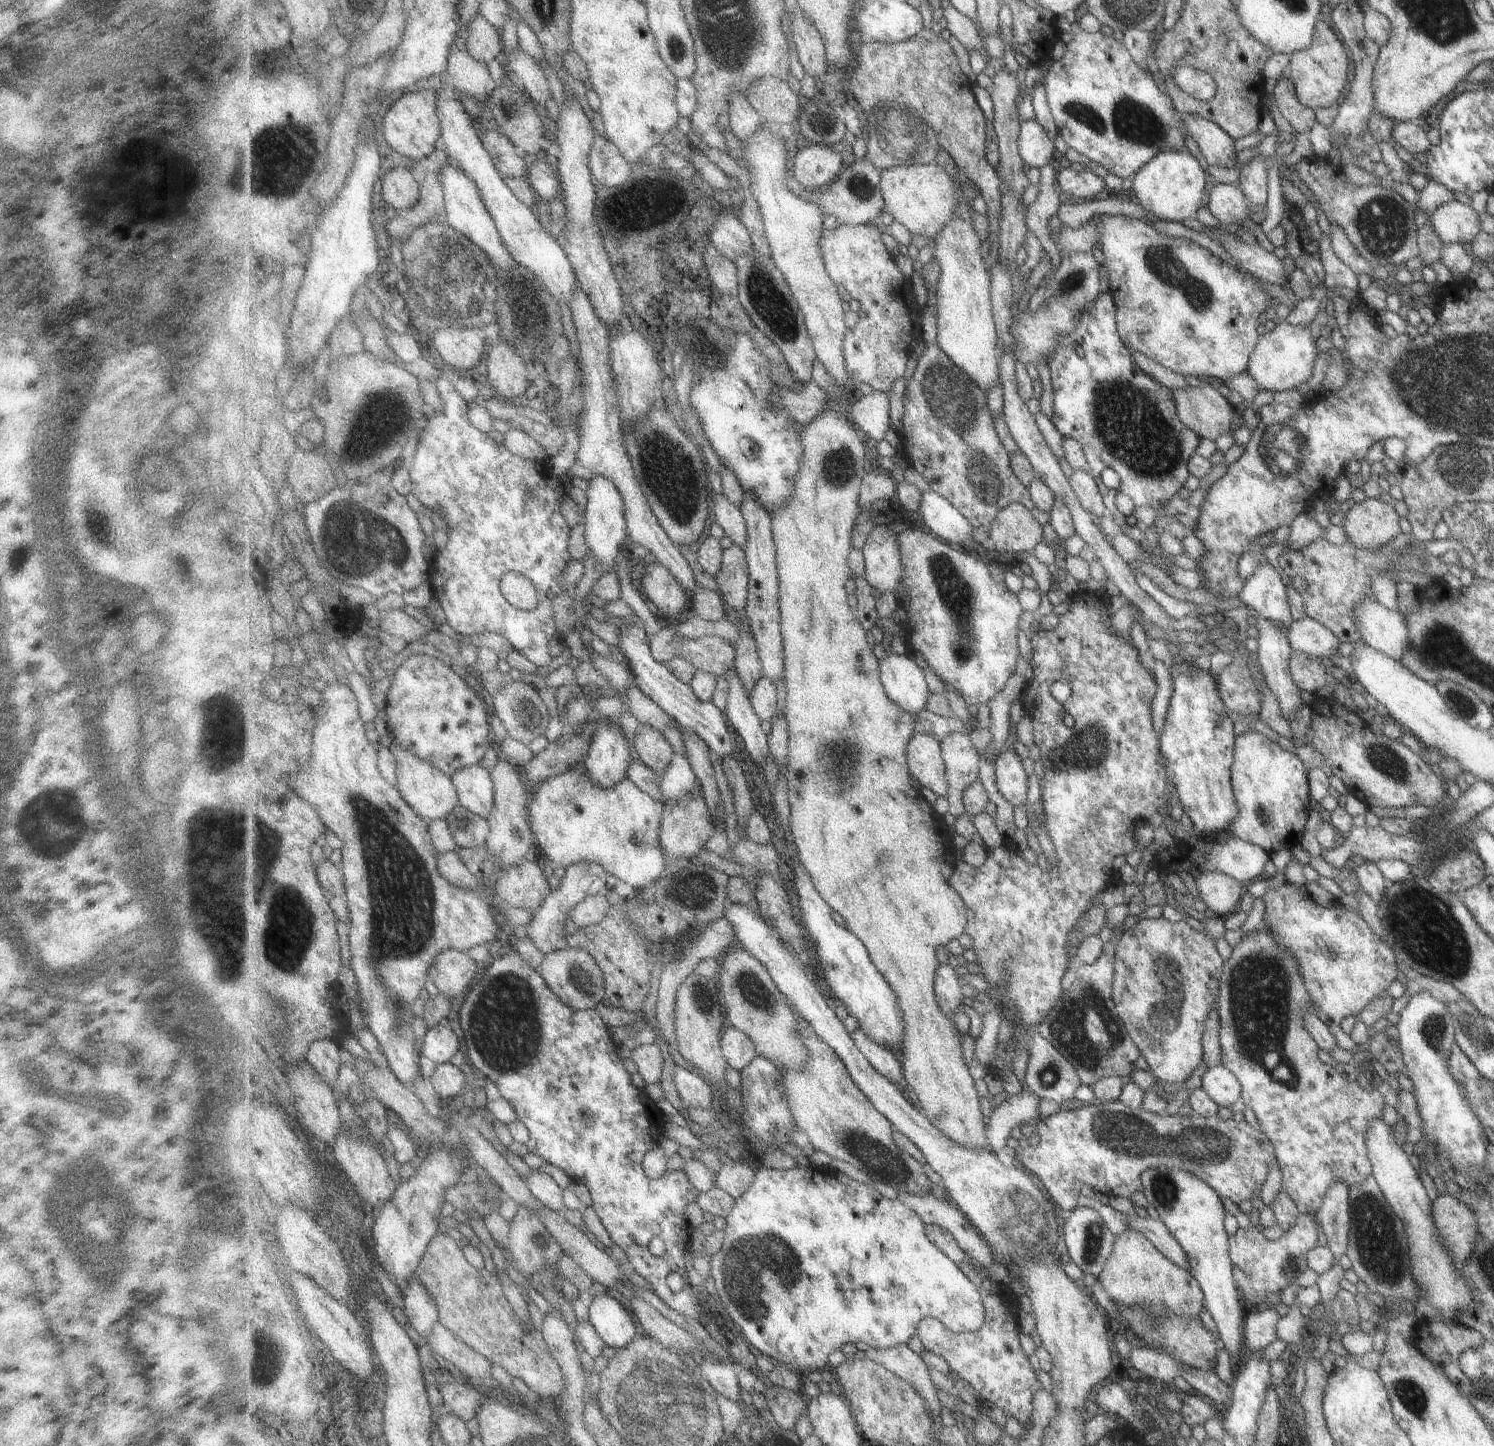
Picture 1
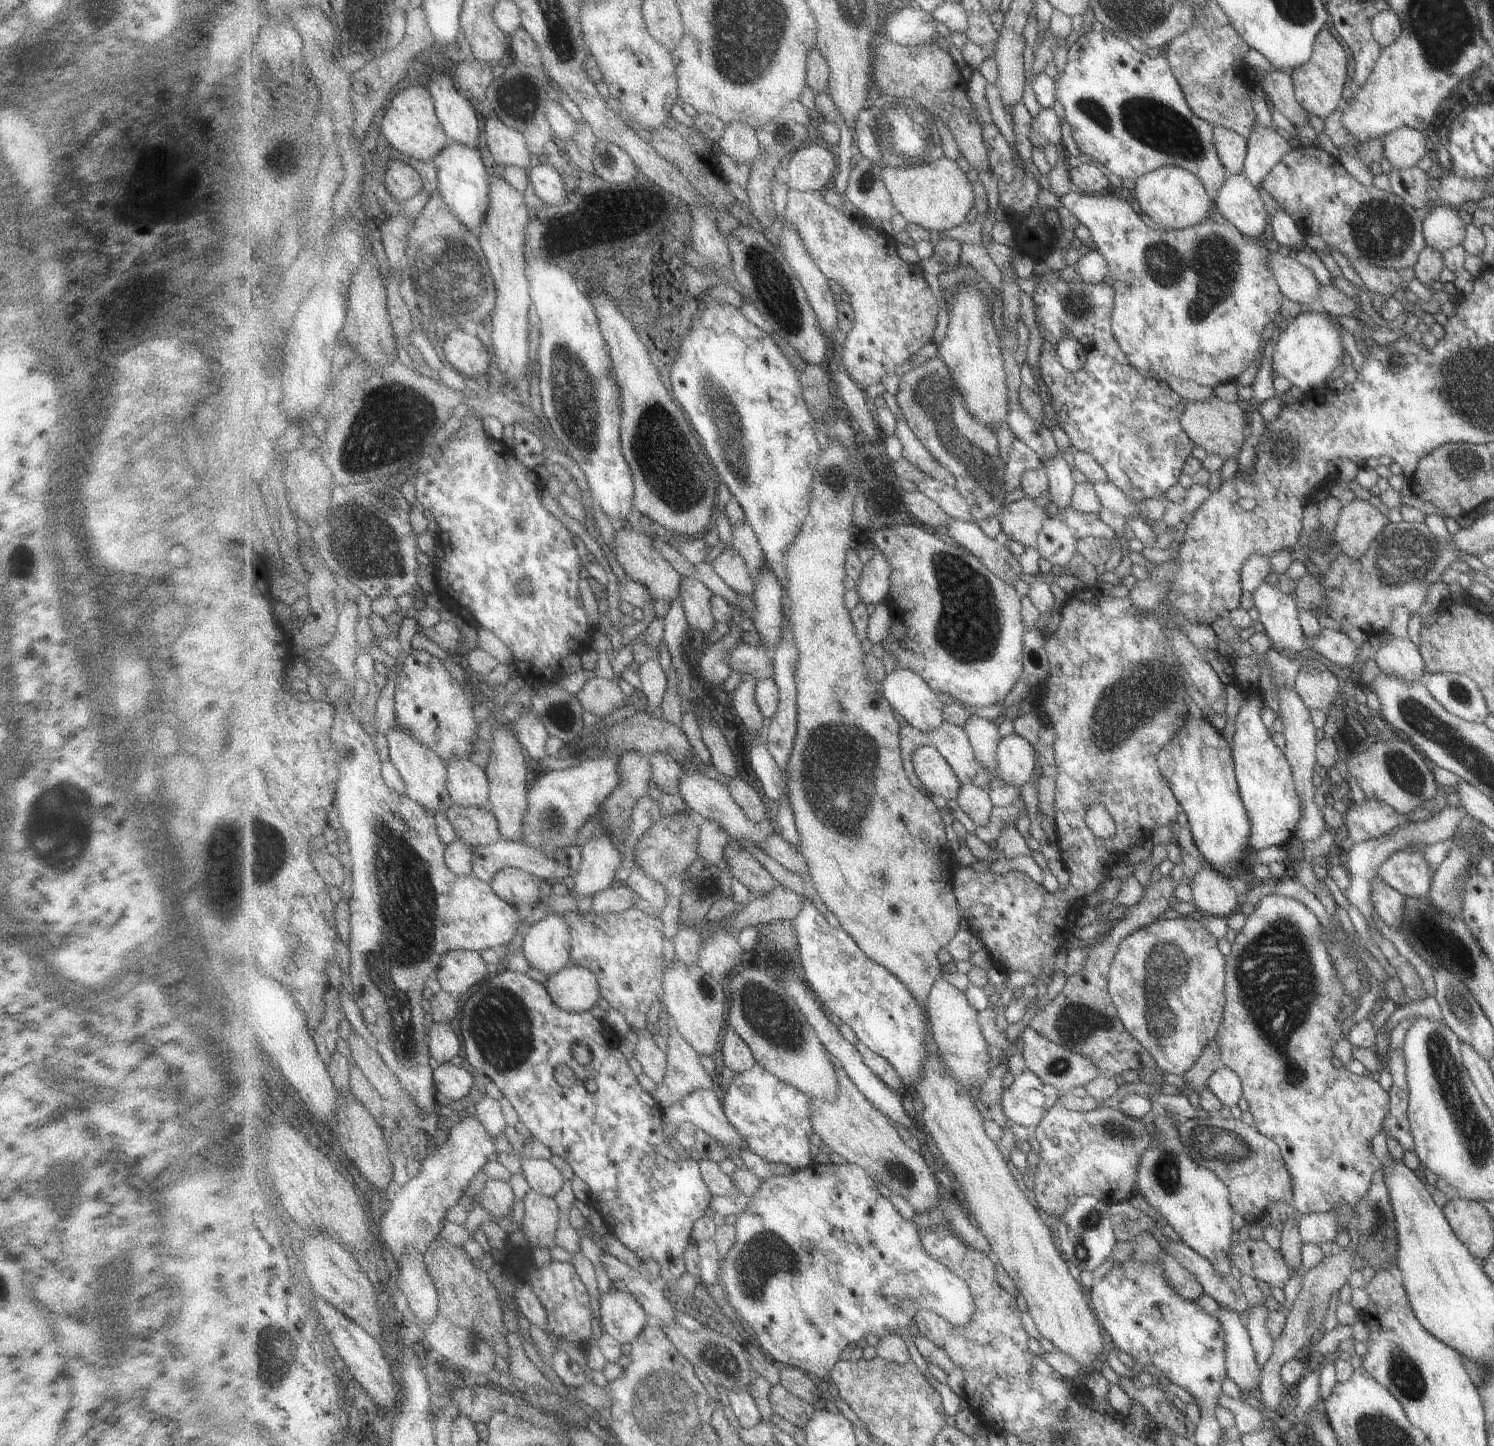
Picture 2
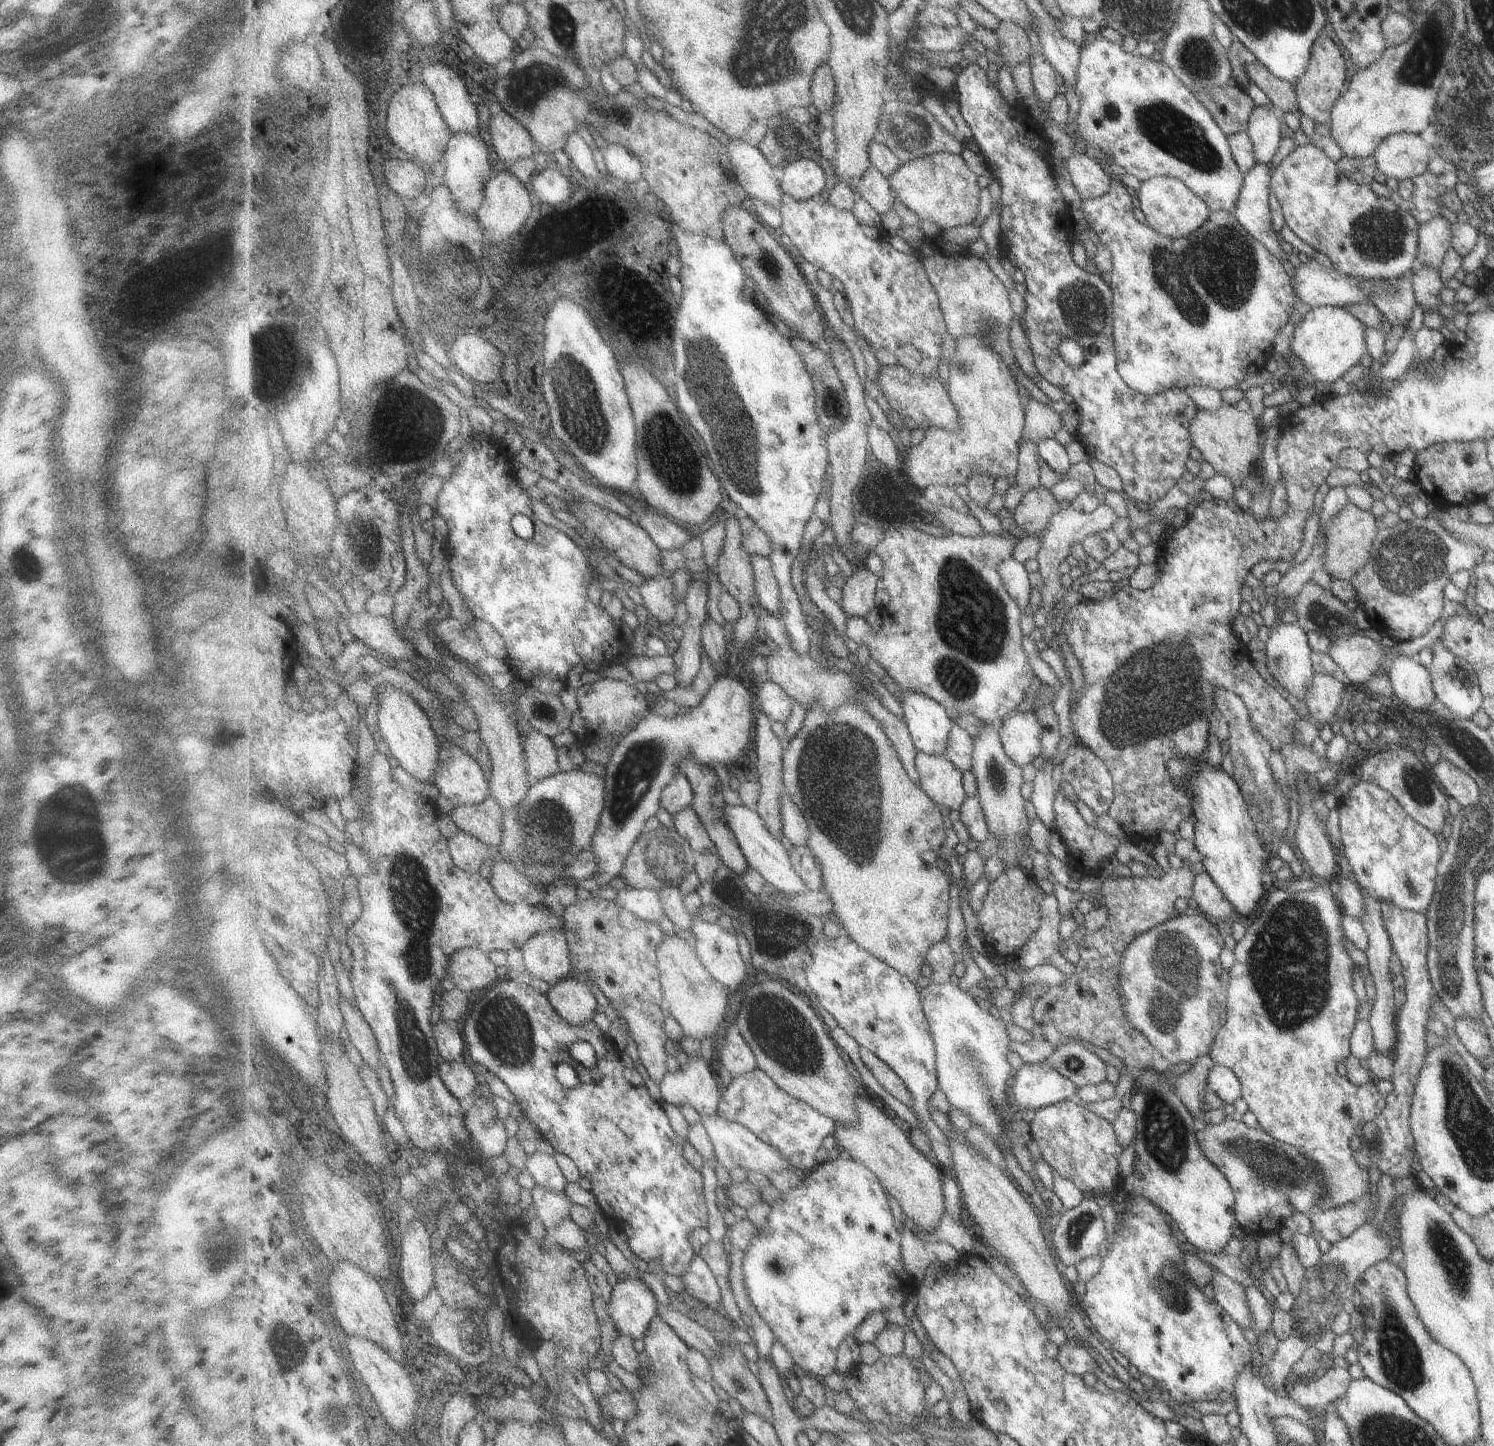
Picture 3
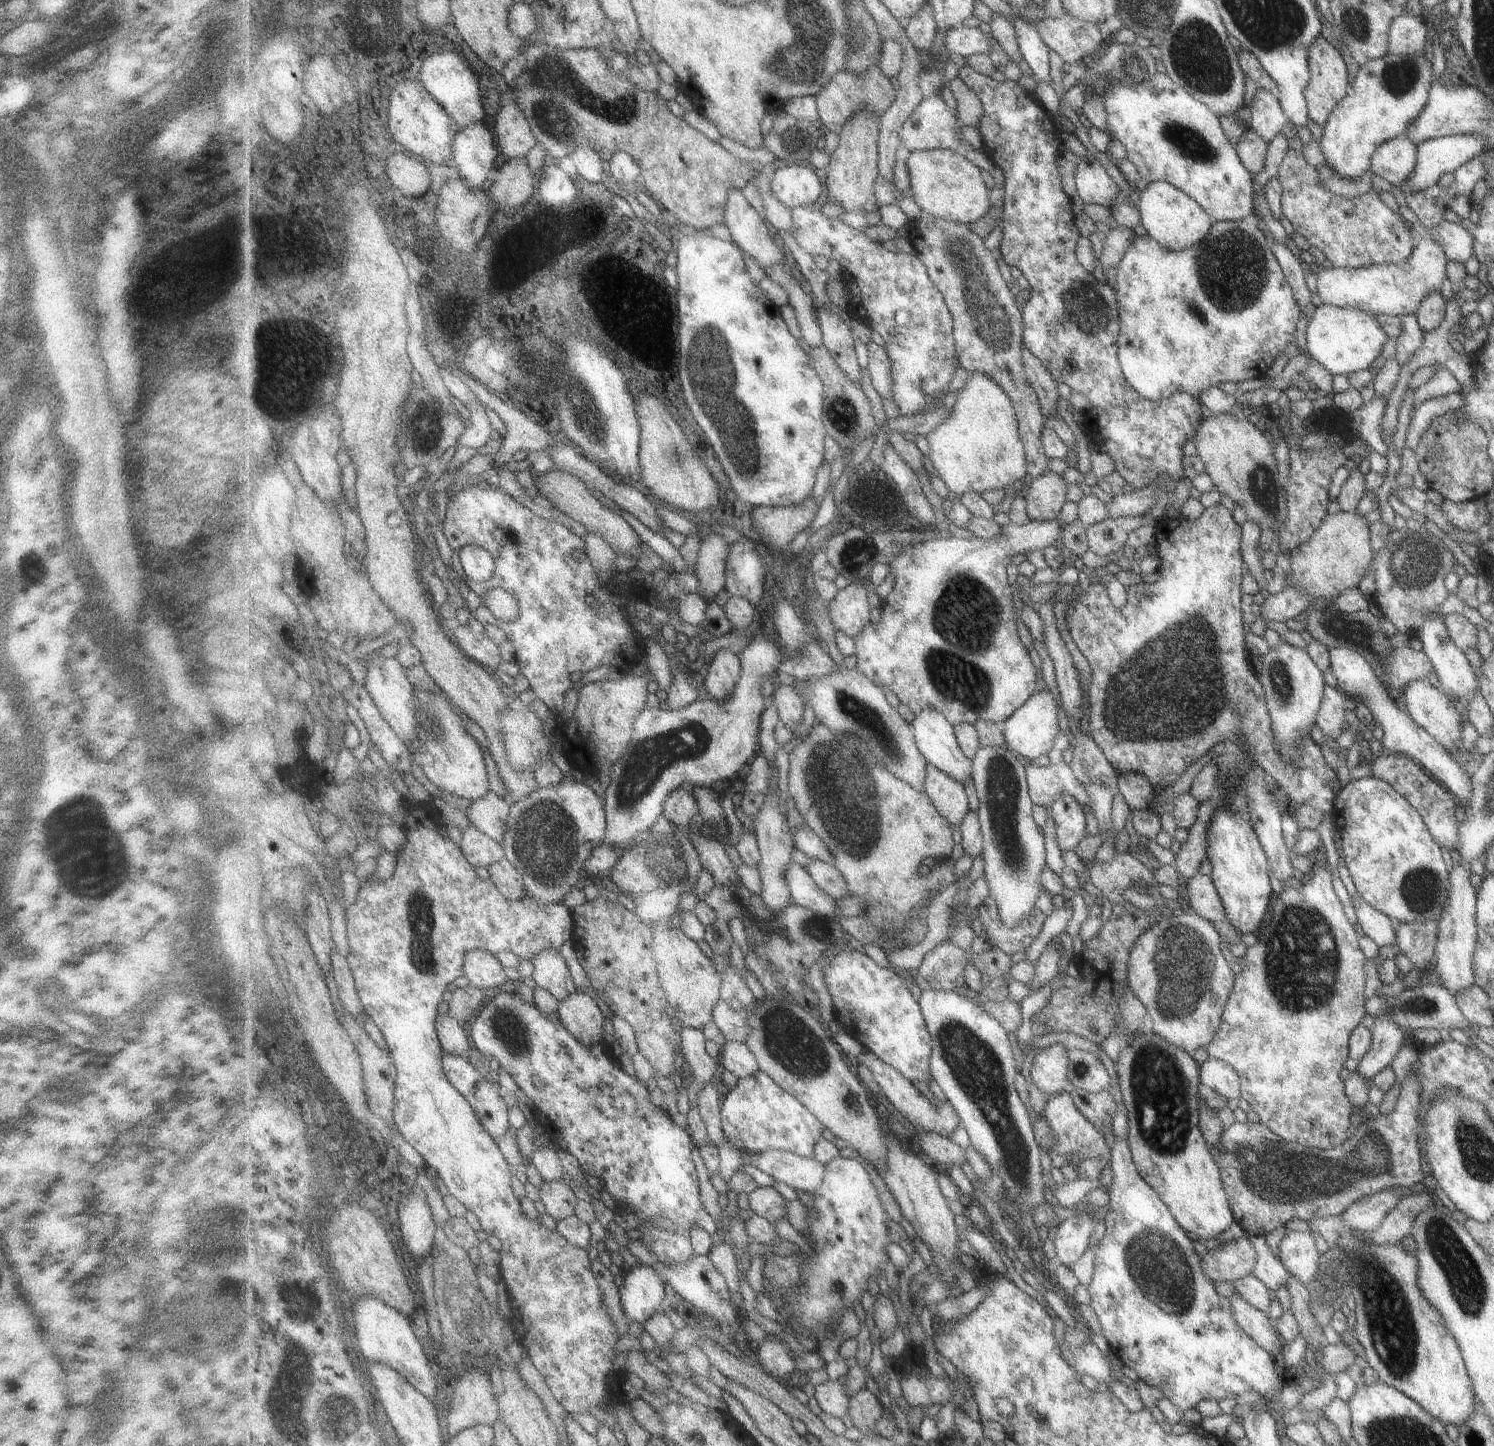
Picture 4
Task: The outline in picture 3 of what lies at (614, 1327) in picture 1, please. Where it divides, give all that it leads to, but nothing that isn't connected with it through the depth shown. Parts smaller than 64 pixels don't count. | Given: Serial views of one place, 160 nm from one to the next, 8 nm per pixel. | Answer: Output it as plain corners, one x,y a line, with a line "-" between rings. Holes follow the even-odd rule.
629,1276
619,1277
607,1305
609,1317
615,1328
621,1335
630,1336
633,1340
646,1335
653,1319
658,1316
659,1308
659,1298
652,1287
640,1278

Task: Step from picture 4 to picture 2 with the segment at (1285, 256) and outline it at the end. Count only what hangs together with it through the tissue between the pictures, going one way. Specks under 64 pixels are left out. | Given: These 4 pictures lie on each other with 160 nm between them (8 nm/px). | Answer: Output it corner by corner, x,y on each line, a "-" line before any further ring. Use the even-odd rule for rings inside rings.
1239,172
1228,175
1212,202
1218,214
1225,217
1242,235
1258,236
1265,230
1268,215
1257,187

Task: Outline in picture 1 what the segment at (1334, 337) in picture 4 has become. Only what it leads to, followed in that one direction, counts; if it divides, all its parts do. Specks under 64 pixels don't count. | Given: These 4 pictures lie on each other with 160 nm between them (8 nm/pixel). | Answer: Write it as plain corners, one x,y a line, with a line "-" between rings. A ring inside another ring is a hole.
1285,322
1269,332
1260,330
1257,343
1245,368
1249,376
1255,381
1257,390
1265,389
1273,393
1295,389
1311,377
1311,368
1316,361
1315,338
1311,336
1307,326
1291,326

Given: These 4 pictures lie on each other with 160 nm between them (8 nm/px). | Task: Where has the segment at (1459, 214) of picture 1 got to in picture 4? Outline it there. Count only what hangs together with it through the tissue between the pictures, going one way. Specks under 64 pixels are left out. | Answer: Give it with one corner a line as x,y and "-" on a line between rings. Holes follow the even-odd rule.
1427,234
1419,237
1409,257
1395,266
1377,264
1377,266
1355,270
1313,267
1316,281
1315,293
1323,305
1351,307
1371,315
1414,314
1423,296
1427,296
1433,290
1435,292
1440,290
1441,282
1445,278
1446,263
1441,244

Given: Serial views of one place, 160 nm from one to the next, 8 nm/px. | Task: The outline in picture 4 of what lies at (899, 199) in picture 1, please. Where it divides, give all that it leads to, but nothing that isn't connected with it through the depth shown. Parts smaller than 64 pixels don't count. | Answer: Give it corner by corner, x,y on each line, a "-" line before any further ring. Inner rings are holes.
951,149
916,150
905,155
911,188
907,196
923,211
936,217
969,225
992,210
991,190
983,180
983,172
971,160

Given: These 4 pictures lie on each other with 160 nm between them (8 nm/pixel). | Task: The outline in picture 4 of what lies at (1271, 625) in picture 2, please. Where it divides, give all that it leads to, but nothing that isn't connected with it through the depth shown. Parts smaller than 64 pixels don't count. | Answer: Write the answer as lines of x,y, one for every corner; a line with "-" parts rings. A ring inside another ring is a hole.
1282,641
1279,646
1269,648
1260,659
1263,666
1257,676
1265,694
1275,750
1285,762
1291,762
1299,756
1301,738
1309,734
1309,728
1315,723
1315,712
1321,703
1325,682
1309,654
1303,648
1294,647
1287,642

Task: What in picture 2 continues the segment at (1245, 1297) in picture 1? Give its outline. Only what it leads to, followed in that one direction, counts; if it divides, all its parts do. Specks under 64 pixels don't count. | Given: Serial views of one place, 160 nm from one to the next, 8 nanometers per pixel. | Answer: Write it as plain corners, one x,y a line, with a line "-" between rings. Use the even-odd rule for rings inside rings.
1336,1209
1327,1211
1324,1213
1311,1213
1306,1215
1300,1215
1296,1223
1298,1230
1298,1235
1300,1236
1300,1242
1303,1243
1313,1243
1316,1245
1321,1245
1327,1240
1335,1241
1336,1236
1342,1230
1342,1226
1338,1221
1337,1215
1334,1213
-
1236,1240
1231,1244
1230,1264
1251,1278
1257,1278
1270,1287
1283,1288
1291,1270
1283,1262
1280,1252
1273,1250
1264,1240

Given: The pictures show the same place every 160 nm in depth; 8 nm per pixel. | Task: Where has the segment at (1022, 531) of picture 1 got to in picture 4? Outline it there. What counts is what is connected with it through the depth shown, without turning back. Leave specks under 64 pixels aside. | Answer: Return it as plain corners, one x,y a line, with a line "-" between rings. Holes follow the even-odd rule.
1049,471
1045,475
1027,481
1027,514
1031,521
1047,522
1060,517
1061,508
1067,502
1067,480

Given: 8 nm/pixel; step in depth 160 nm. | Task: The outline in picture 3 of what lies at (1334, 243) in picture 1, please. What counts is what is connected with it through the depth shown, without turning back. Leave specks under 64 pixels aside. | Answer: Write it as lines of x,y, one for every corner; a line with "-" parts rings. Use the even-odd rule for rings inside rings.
1407,271
1400,277
1389,279
1372,278
1372,294
1369,302
1379,309
1390,326
1401,325
1405,328
1411,310
1416,304
1410,284
1411,272

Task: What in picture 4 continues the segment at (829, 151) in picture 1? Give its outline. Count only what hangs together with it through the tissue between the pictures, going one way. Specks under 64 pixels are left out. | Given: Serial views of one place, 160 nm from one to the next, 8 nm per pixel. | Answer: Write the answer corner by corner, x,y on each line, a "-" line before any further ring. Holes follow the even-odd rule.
781,164
772,174
773,194
790,209
815,204
823,194
823,184
811,165

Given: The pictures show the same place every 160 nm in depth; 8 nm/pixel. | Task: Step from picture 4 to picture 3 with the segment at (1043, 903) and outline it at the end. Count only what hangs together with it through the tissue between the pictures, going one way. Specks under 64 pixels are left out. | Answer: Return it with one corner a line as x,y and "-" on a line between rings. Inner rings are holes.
1021,867
1003,871
996,881
989,884
982,907
976,915
987,944
993,946
1001,957
1013,960
1018,950
1039,930
1042,921
1041,903
1047,897
1030,871

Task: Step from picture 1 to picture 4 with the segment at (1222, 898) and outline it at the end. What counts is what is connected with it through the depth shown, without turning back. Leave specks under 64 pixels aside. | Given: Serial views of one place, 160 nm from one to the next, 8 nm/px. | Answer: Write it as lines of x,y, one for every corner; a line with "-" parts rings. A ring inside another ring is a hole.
1195,874
1185,882
1185,892
1187,893
1187,902
1189,902
1189,911
1209,923
1225,919
1223,904
1219,901
1219,896
1209,876

